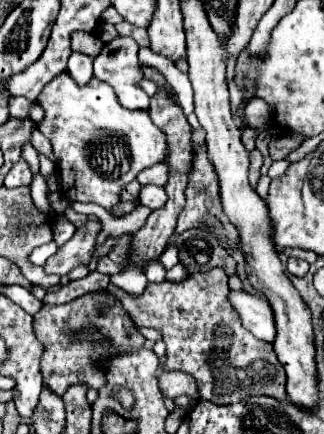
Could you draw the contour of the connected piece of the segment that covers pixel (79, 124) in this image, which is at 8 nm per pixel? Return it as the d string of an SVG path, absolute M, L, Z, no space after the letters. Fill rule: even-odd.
M62 73L48 83L48 87L44 87L44 93L40 93L38 101L46 111L46 117L38 129L52 141L54 157L58 159L56 169L62 177L62 191L72 201L96 203L104 209L110 209L120 203L120 191L126 183L134 181L144 167L162 163L168 157L166 135L152 123L148 111L124 111L124 107L116 103L112 87L100 83L98 79L92 79L86 87L78 87L68 73Z

